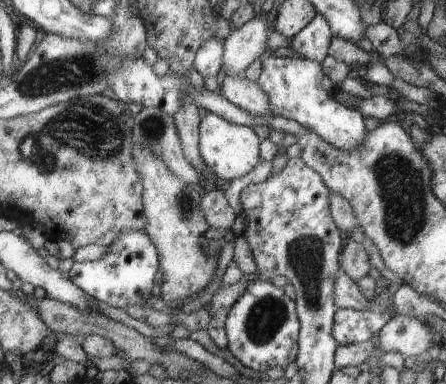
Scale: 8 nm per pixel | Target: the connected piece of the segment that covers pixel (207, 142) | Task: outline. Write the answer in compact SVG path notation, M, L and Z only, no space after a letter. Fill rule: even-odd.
M207 113L201 119L199 134L201 160L205 162L208 171L221 186L229 184L235 178L245 176L263 160L263 156L260 154L262 140L252 128L245 125L233 124L221 116Z

